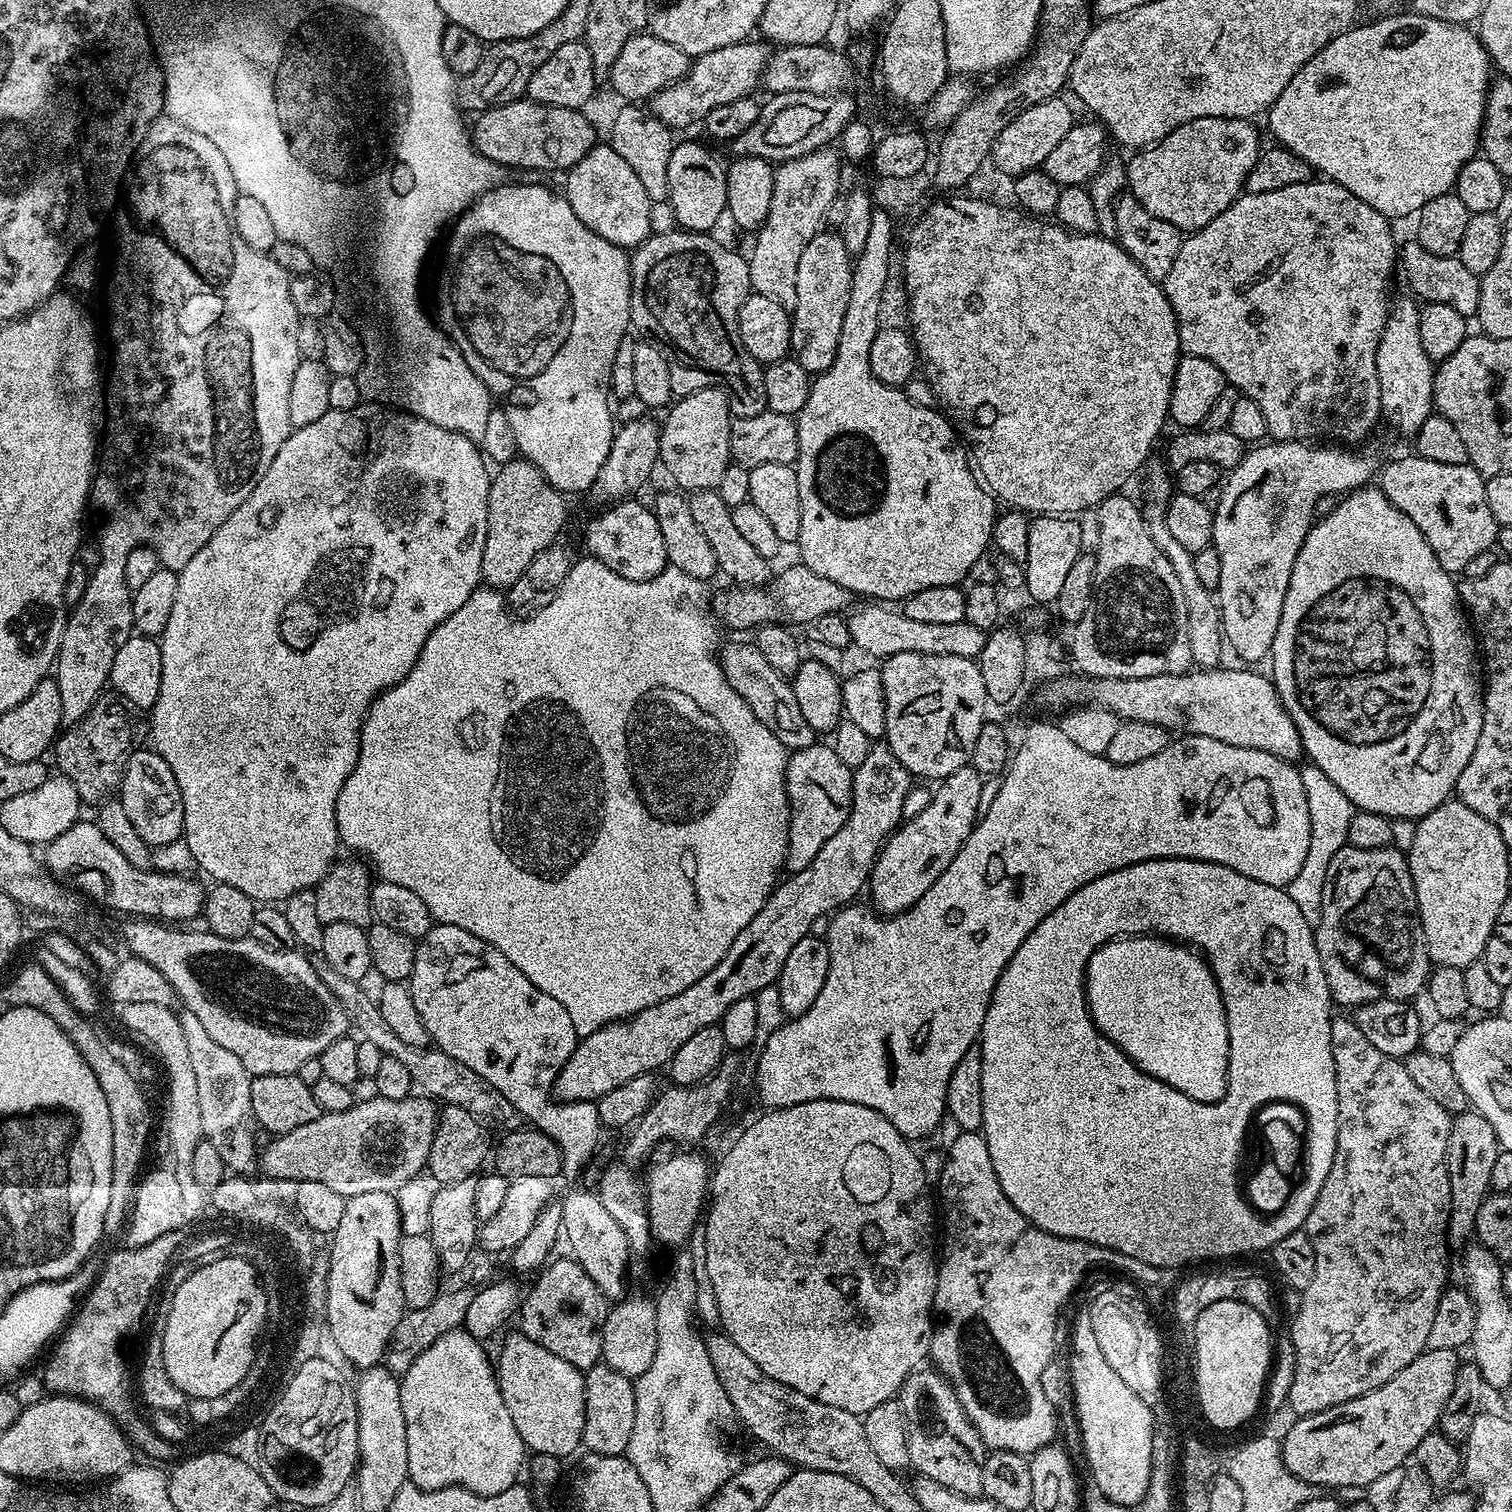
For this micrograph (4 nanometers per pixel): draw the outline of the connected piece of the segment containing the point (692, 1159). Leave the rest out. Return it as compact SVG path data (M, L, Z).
M692 1150L683 1151L686 1153L682 1156L674 1156L666 1164L656 1166L648 1172L647 1212L657 1245L687 1245L692 1231L697 1228L698 1221L701 1219L702 1209L710 1192L710 1168L704 1165L702 1157L695 1156L690 1151Z

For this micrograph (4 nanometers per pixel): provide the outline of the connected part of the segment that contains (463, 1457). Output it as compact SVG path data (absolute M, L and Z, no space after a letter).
M457 1327L442 1334L428 1349L418 1354L400 1380L402 1414L406 1420L408 1475L411 1483L423 1491L457 1487L479 1496L493 1496L517 1487L516 1475L523 1464L525 1467L526 1449L522 1434L518 1434L518 1426L514 1426L514 1418L510 1418L510 1410L506 1410L493 1361L488 1361L483 1346L463 1327Z

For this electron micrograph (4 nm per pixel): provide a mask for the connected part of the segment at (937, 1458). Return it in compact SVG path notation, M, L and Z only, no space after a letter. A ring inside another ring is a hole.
M921 1367L904 1379L898 1399L906 1426L909 1465L913 1469L916 1467L915 1471L919 1475L929 1476L942 1487L954 1490L958 1494L981 1495L981 1461L978 1456L976 1460L971 1446L968 1445L979 1445L980 1435L976 1433L976 1427L962 1410L948 1380L931 1367Z

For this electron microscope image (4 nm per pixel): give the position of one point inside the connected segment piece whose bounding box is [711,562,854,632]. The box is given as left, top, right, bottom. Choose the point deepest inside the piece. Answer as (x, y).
(797, 596)

